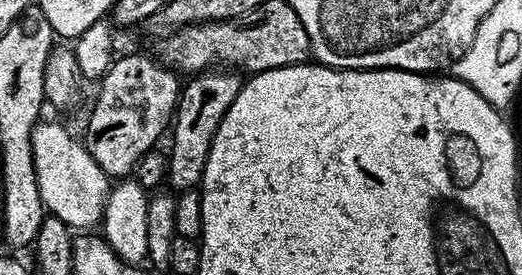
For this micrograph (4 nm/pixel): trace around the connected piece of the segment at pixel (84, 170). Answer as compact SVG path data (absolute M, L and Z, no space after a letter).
M37 123L32 131L34 169L38 177L38 193L44 202L47 214L61 219L73 229L92 229L104 217L110 190L106 172L98 169L98 161L90 157L79 138L75 139L60 123Z

